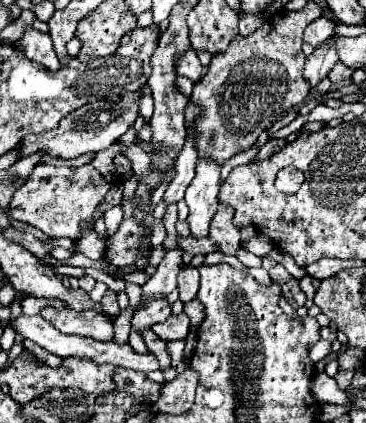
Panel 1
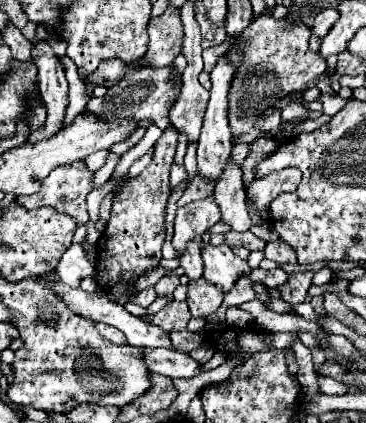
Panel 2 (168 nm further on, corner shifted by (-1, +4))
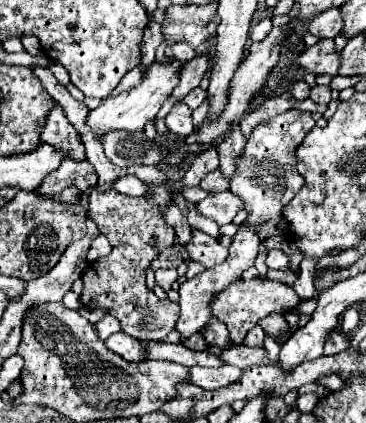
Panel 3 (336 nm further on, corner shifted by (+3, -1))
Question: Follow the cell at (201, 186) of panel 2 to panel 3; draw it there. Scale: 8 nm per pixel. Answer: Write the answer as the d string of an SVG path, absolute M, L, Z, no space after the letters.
M216 171L216 173L210 173L208 177L204 177L204 181L200 181L200 187L202 187L204 191L208 191L210 195L230 189L228 181L226 181L226 179L220 175L220 171Z

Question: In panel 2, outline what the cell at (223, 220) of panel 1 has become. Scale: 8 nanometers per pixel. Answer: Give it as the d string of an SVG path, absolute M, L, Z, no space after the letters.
M228 160L224 166L224 172L220 174L220 180L214 190L214 200L220 206L222 222L230 224L234 232L246 232L252 226L252 220L248 216L246 206L246 190L242 182L242 168L240 164L234 164Z

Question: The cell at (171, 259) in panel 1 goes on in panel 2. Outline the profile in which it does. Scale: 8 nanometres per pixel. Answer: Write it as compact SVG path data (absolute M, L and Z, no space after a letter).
M212 198L186 204L184 208L178 208L176 212L172 244L182 254L186 242L194 240L196 236L202 236L216 222L220 222L220 210L216 208L216 202Z

